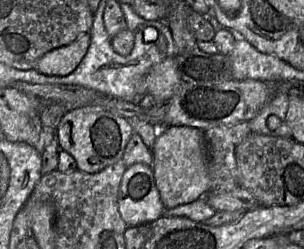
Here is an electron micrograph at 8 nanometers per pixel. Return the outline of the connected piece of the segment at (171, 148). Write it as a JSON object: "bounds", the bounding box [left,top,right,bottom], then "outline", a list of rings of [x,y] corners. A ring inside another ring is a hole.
{"bounds":[152,125,210,209],"outline":[[[176,125],[159,130],[152,148],[152,170],[165,209],[203,198],[210,190],[208,154],[204,130]]]}

